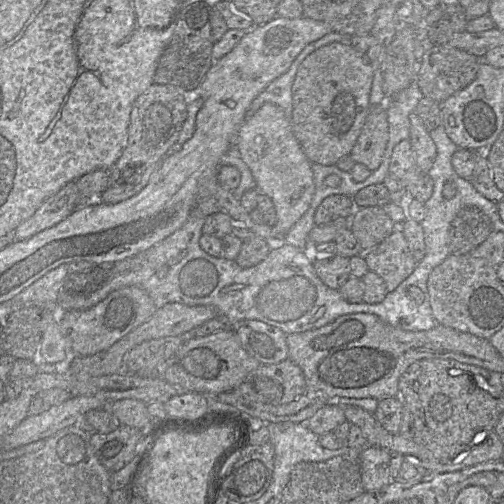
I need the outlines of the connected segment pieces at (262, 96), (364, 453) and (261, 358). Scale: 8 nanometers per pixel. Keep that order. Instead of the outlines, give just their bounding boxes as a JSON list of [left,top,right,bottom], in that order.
[[246,62,300,118],[360,445,391,491],[229,320,288,364]]

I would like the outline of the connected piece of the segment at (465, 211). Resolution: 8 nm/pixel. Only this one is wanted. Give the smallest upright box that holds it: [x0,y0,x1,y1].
[449,208,493,255]

